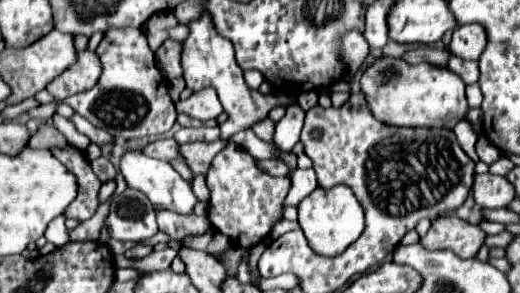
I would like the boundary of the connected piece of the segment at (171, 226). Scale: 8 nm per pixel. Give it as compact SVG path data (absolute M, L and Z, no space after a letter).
M167 210L157 212L157 224L159 230L167 232L175 240L181 240L187 234L203 234L209 228L209 224L203 224L199 216L181 216Z

